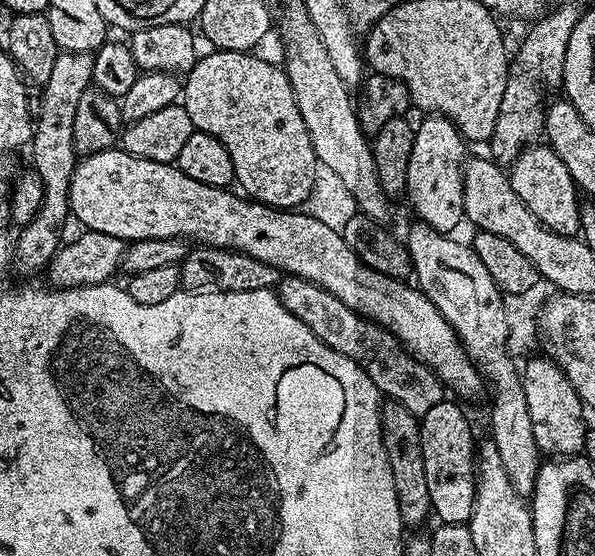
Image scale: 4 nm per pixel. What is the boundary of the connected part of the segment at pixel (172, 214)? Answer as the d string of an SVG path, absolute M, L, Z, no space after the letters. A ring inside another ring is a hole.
M123 149L99 151L83 156L77 162L68 186L68 210L71 218L76 218L81 223L81 228L110 233L110 237L125 241L182 239L195 241L206 247L225 247L231 251L241 251L250 257L258 257L258 261L270 265L275 271L284 275L297 275L306 283L326 289L326 293L334 293L334 297L338 297L342 305L350 305L350 309L354 309L361 317L372 319L386 328L401 347L416 359L420 359L437 375L449 392L453 391L456 395L480 395L484 391L485 394L484 376L465 353L459 337L444 320L442 313L438 313L436 306L411 282L386 277L386 273L370 269L370 265L366 265L356 256L354 249L346 245L341 232L322 225L321 221L303 210L267 207L265 203L241 197L235 190L202 185L202 181L186 177L186 173L182 173L180 168L173 164L146 161L142 157L126 153Z

